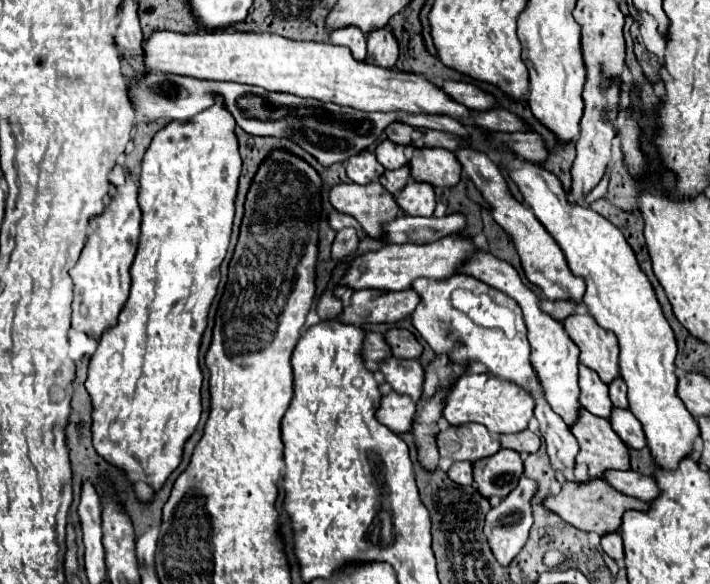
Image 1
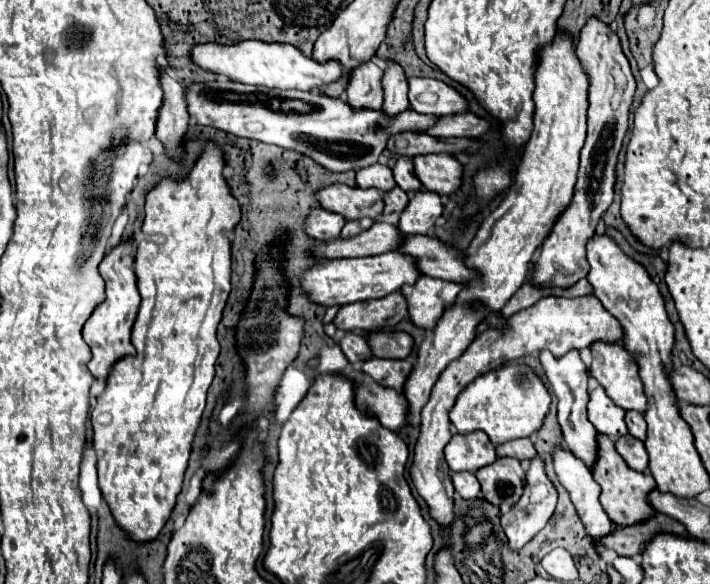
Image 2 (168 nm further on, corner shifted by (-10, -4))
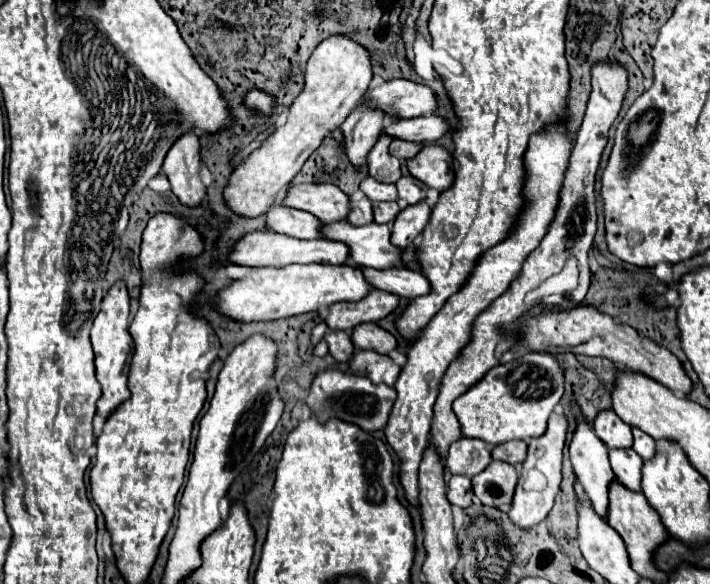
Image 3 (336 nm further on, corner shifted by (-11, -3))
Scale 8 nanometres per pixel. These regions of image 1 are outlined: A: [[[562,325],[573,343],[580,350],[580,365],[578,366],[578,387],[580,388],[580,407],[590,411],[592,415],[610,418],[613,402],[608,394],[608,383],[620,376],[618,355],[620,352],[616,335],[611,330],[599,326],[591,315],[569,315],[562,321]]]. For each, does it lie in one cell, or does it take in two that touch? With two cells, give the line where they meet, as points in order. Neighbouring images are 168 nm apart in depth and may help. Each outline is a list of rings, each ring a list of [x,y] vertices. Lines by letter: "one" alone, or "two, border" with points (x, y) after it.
A: two, border (580, 364), (589, 366), (607, 384)

